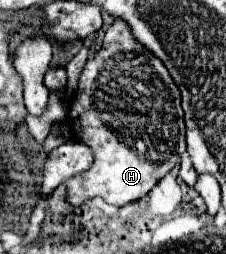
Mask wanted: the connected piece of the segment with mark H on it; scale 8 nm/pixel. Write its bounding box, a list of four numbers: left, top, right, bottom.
[64,18,186,208]

